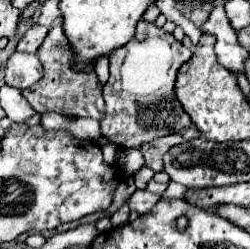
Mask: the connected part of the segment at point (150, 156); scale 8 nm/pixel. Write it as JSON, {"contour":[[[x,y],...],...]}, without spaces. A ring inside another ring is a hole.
{"contour":[[[169,134],[165,138],[157,138],[157,142],[149,142],[149,146],[143,146],[141,152],[145,156],[145,164],[153,170],[153,172],[163,172],[163,154],[181,144],[183,136],[181,134]]]}

